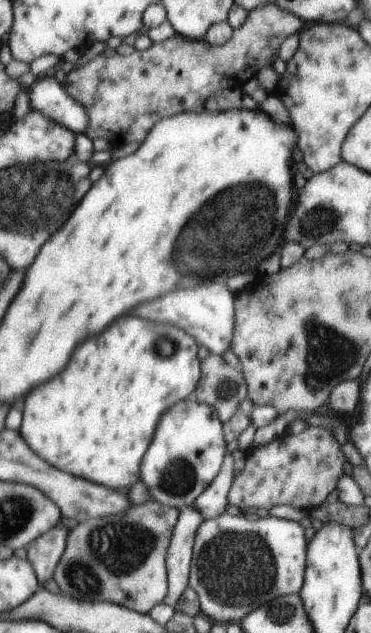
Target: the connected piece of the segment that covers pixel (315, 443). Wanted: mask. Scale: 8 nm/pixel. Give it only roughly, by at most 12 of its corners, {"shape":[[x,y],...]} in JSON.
{"shape":[[322,426],[250,448],[229,505],[315,509],[348,473]]}

